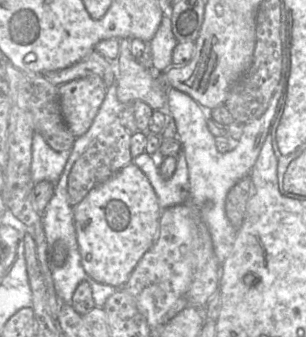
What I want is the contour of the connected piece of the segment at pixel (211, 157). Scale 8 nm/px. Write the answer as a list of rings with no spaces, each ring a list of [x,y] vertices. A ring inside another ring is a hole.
[[[279,84],[265,113],[257,119],[244,124],[243,134],[237,146],[221,153],[217,150],[216,138],[207,124],[208,112],[188,94],[173,87],[167,95],[167,110],[174,117],[178,136],[182,143],[188,170],[191,199],[193,206],[200,210],[201,217],[212,238],[215,255],[220,264],[224,263],[233,250],[237,230],[226,215],[226,198],[242,178],[251,173],[262,146],[270,133],[282,96],[282,85]]]

